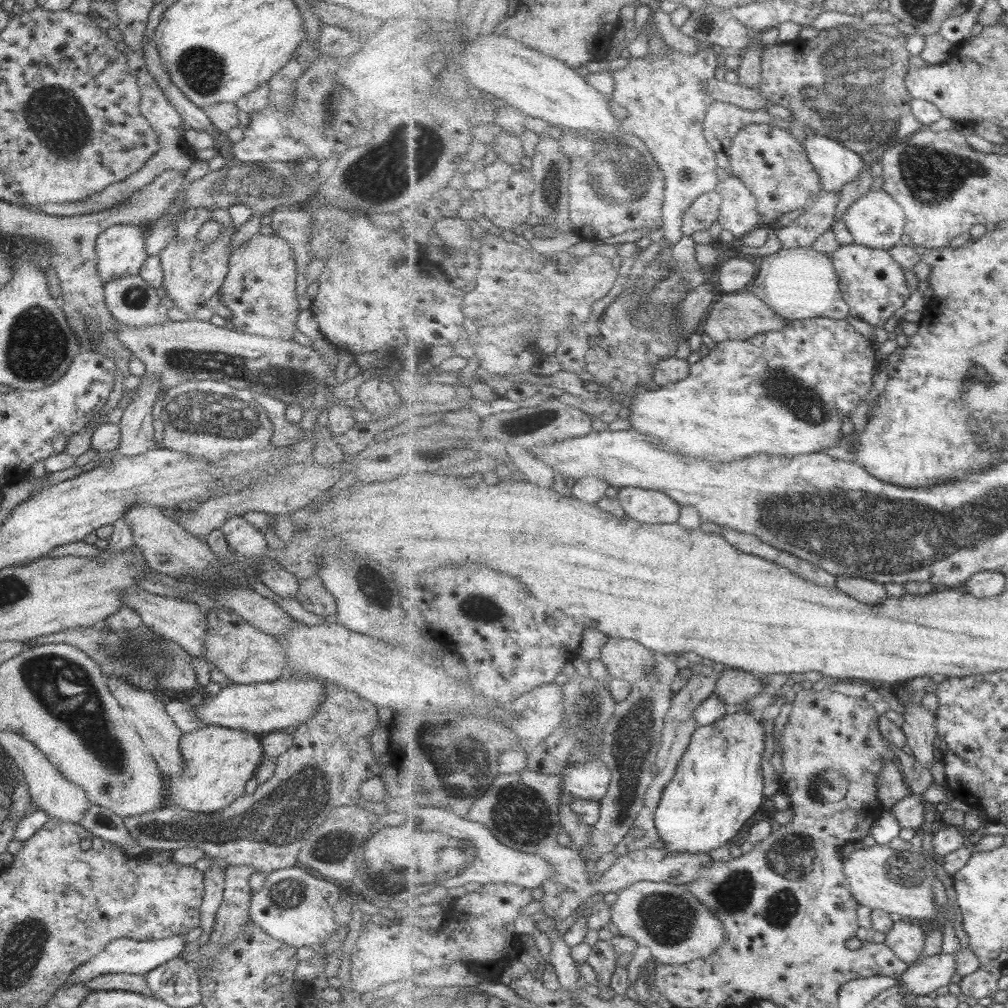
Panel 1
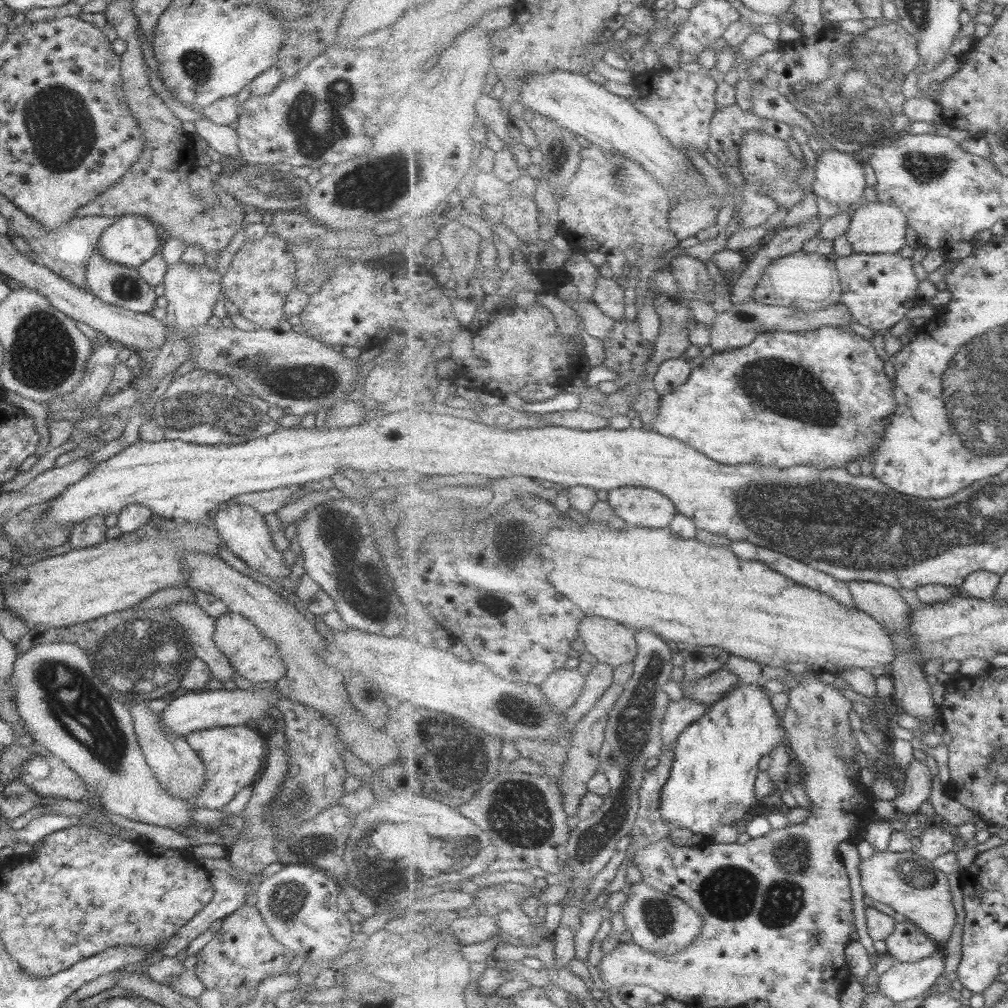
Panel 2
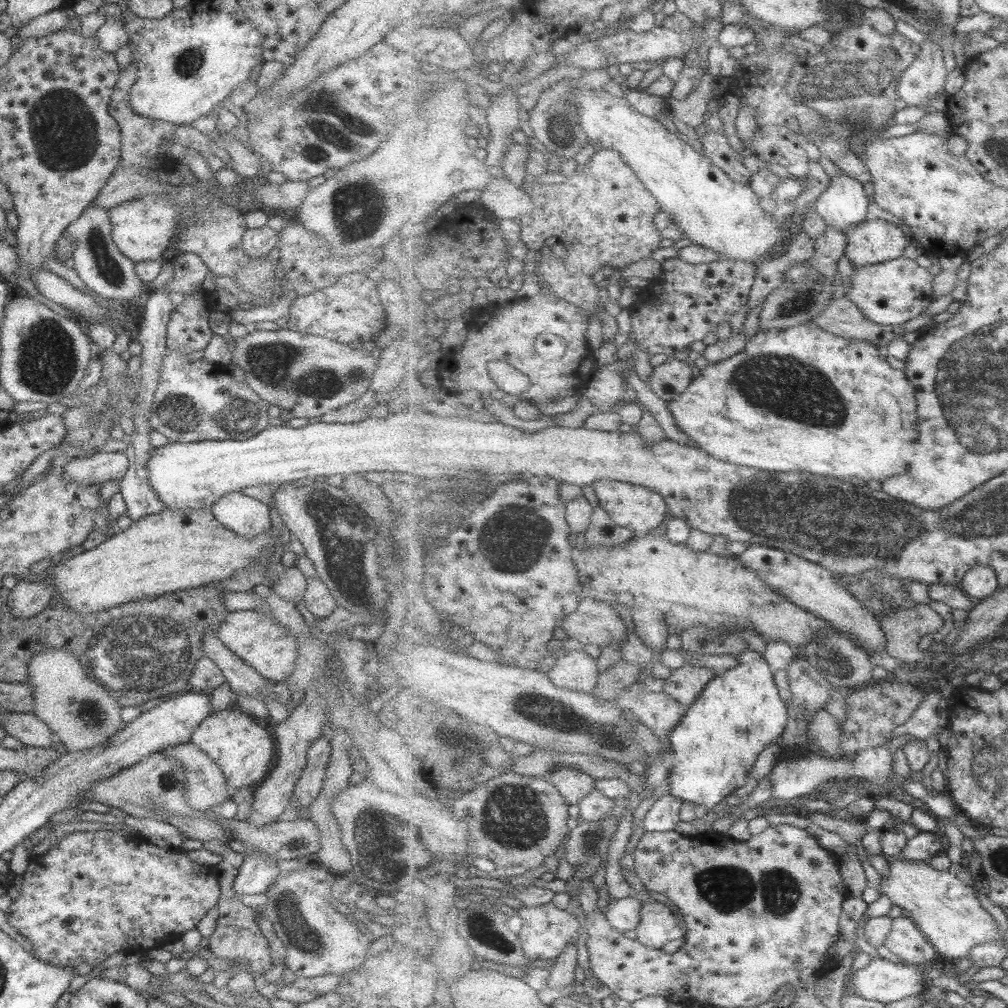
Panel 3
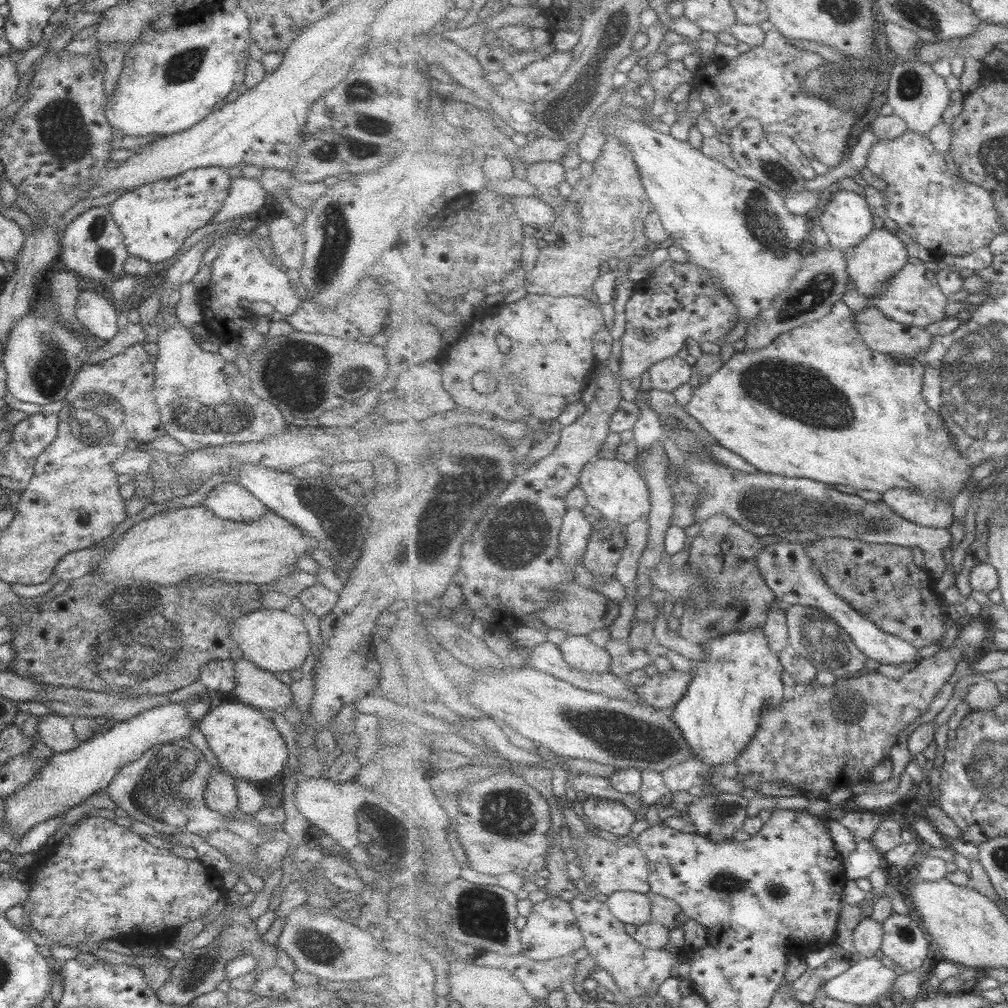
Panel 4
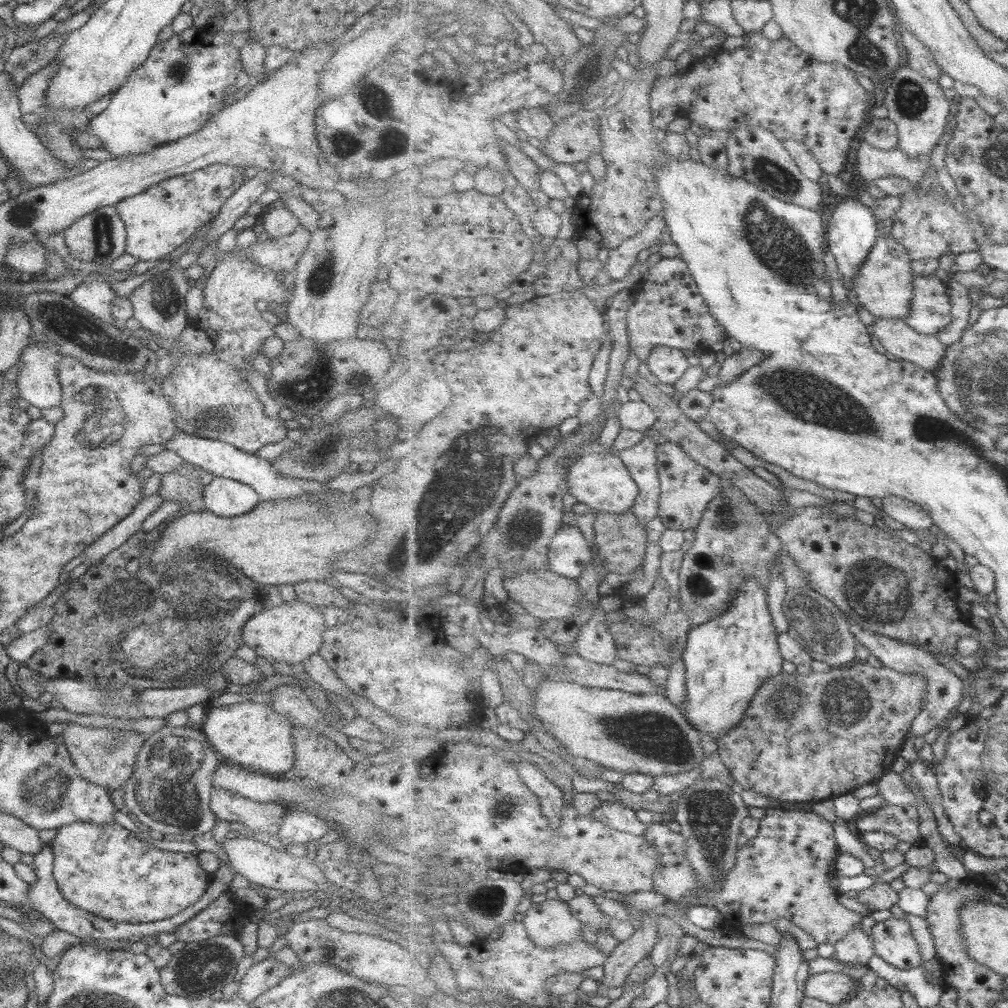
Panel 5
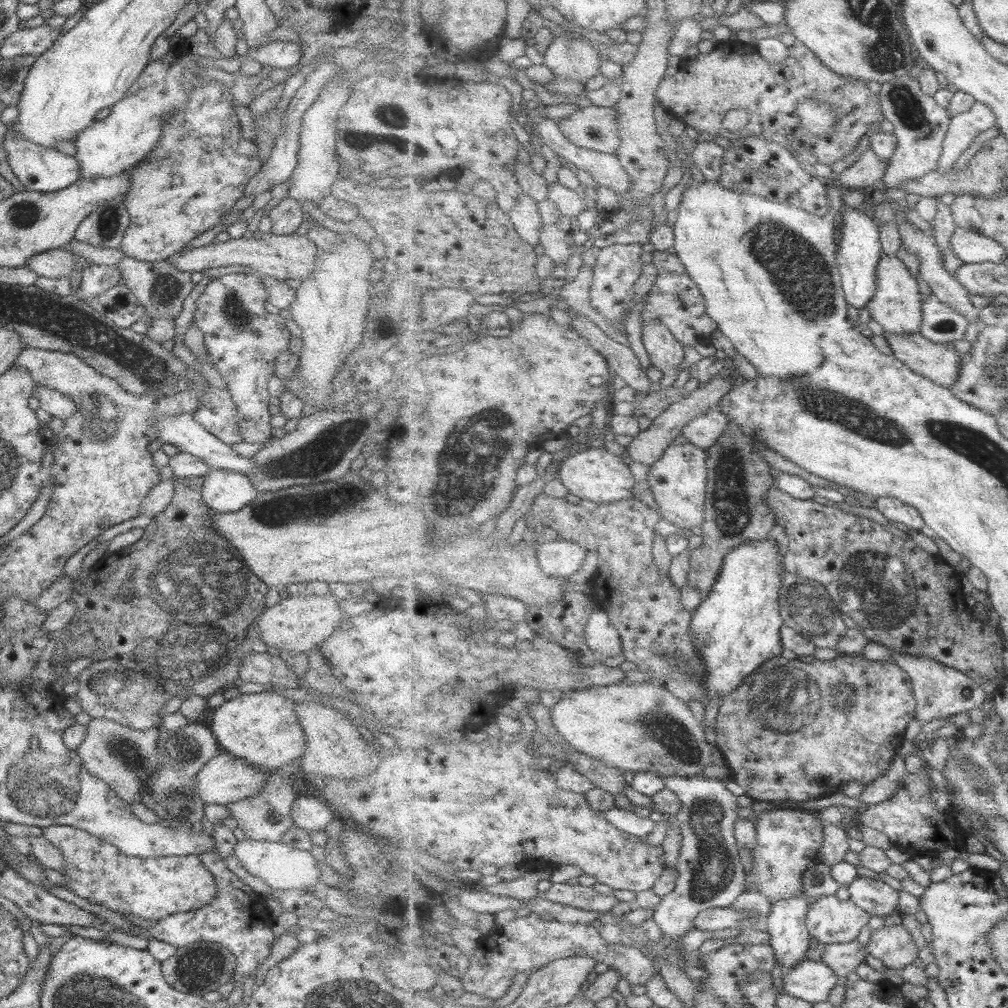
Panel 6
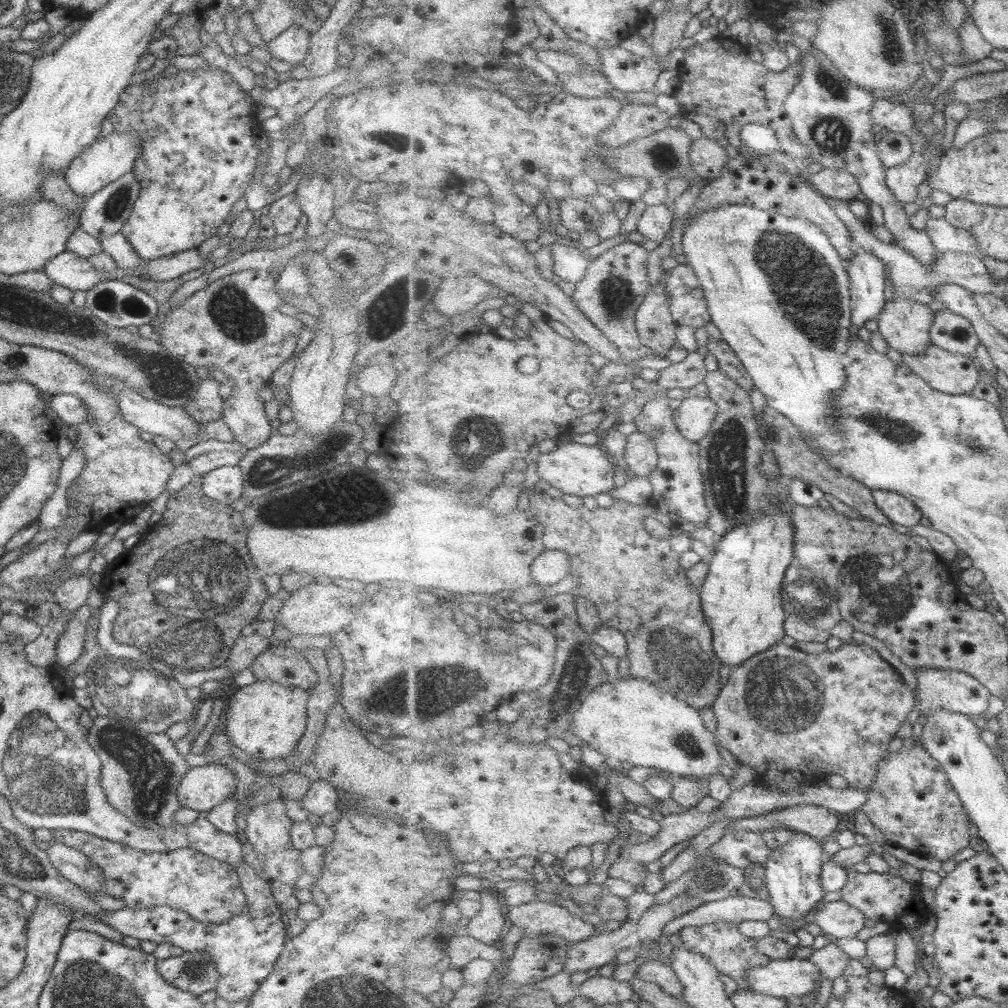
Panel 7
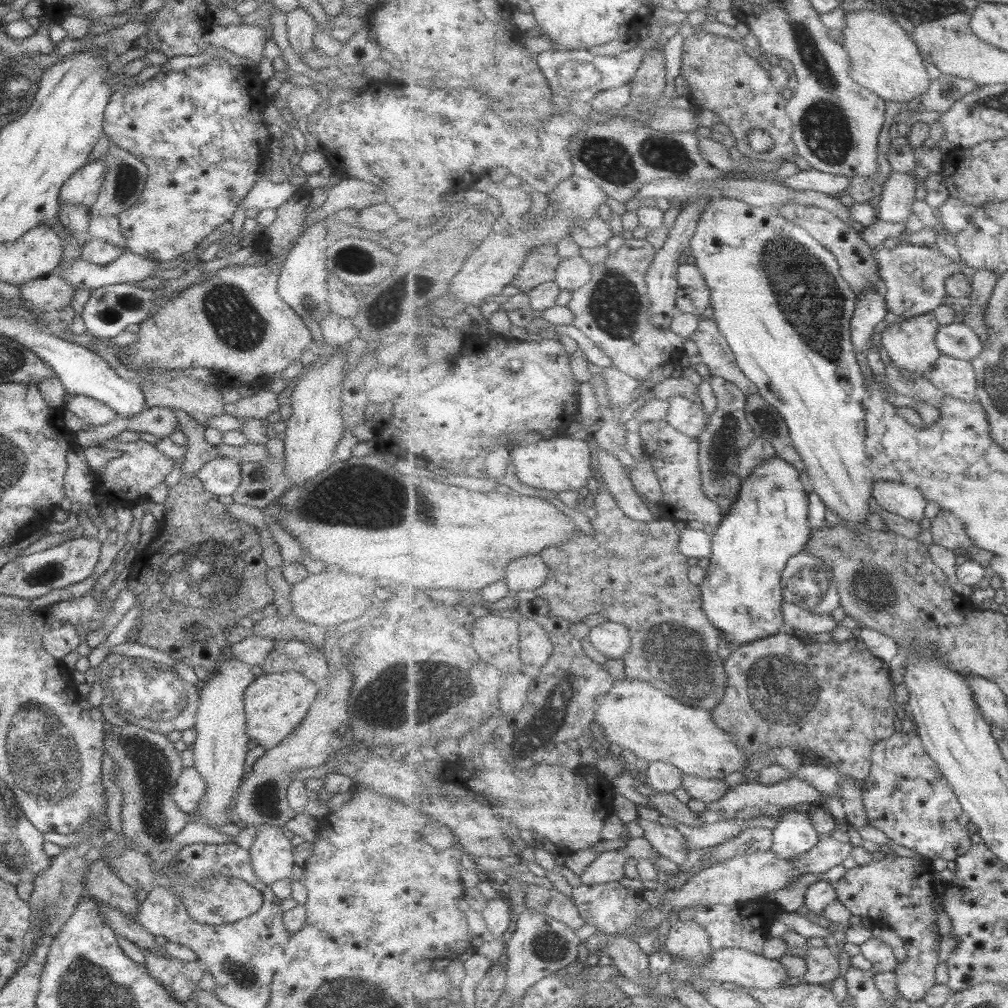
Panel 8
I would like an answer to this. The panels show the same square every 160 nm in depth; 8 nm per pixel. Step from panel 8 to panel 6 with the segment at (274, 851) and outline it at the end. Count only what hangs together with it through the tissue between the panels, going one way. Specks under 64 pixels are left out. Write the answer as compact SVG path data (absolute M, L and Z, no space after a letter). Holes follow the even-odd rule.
M300 761L288 762L277 770L268 772L268 779L264 787L253 796L248 796L243 800L225 805L228 816L237 822L236 827L245 834L247 839L256 841L279 841L282 834L291 826L292 820L289 816L290 804L298 794L293 792L292 783L300 774Z

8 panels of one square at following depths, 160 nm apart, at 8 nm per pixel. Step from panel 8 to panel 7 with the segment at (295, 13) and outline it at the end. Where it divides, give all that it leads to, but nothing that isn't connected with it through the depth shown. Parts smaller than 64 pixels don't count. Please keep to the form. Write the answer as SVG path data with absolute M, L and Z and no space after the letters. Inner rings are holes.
M301 26L287 28L267 43L272 60L283 60L289 64L302 63L307 55L310 33Z

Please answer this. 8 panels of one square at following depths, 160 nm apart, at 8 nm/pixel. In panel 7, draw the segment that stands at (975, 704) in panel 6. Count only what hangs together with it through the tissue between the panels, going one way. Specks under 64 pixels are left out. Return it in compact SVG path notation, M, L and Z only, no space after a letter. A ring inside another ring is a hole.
M917 667L914 669L917 678L916 698L919 704L919 714L925 717L938 708L947 708L951 712L963 712L971 716L979 716L989 708L989 696L992 691L977 677L968 672L938 669L933 667Z

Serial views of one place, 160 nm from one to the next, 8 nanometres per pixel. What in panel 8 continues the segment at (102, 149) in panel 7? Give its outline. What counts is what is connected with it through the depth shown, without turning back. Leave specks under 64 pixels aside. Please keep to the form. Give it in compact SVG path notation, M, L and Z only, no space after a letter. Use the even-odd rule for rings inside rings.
M99 158L77 168L59 187L59 203L82 204L87 208L95 202L107 171L107 165Z

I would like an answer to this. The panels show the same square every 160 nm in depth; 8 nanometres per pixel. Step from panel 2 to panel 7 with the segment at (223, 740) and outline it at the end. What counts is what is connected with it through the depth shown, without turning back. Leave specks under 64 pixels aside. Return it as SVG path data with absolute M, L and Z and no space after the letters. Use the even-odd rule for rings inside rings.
M255 681L237 688L226 700L222 714L228 743L258 760L285 759L304 735L306 702L303 689L277 682Z

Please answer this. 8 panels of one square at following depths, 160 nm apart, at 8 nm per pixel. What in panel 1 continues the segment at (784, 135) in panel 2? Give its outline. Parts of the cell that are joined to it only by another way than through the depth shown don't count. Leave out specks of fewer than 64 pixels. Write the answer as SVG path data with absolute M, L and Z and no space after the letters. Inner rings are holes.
M715 101L709 105L709 112L705 118L705 130L704 134L709 141L709 144L713 147L715 152L729 152L729 148L733 144L733 139L737 136L737 133L741 131L745 126L749 124L776 124L775 119L771 114L767 114L763 109L749 110L735 104L729 104L721 101Z

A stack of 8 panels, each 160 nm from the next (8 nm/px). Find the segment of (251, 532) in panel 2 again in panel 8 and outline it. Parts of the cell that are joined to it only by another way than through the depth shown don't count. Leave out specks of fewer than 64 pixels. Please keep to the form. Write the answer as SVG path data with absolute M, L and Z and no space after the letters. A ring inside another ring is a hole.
M216 457L197 473L202 488L215 497L233 495L240 484L240 464L236 461Z

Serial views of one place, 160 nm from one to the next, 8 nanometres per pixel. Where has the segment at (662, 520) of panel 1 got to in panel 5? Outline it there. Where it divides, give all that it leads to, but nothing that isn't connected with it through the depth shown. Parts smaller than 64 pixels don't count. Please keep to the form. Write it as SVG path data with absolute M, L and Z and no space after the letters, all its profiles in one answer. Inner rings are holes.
M613 450L601 454L585 455L576 459L568 472L567 480L569 480L568 493L577 502L588 505L595 512L627 512L633 509L637 497L640 496L637 482L633 480L624 461Z

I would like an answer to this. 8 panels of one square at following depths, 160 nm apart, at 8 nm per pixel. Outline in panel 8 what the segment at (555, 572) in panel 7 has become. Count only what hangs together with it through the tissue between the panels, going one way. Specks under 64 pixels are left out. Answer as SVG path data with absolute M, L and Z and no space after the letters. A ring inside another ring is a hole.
M541 554L529 555L514 560L508 567L506 583L510 590L535 591L544 585L550 577L550 566L543 560Z

